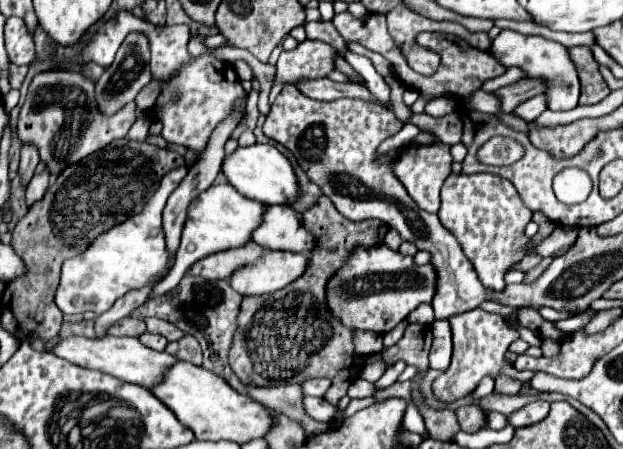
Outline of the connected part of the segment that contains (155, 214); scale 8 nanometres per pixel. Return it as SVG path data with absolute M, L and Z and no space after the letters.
M175 168L167 176L163 176L157 192L151 196L147 206L141 214L125 220L123 224L105 232L79 256L79 264L63 264L61 282L55 294L57 306L63 314L83 314L93 310L95 314L103 314L109 310L117 298L125 296L127 292L143 286L151 286L161 282L171 268L171 252L165 246L165 232L161 224L161 214L169 194L181 184L187 176L187 168Z

